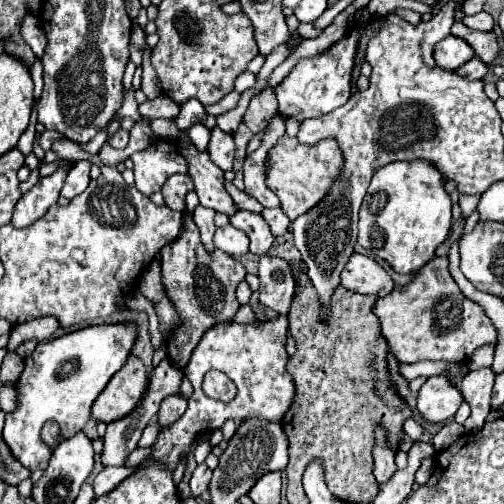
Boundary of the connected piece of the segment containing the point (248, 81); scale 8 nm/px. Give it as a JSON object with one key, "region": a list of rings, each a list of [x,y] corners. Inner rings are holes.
{"region":[[[246,70],[245,72],[241,73],[234,82],[234,90],[242,93],[243,91],[251,88],[256,81],[256,76]]]}

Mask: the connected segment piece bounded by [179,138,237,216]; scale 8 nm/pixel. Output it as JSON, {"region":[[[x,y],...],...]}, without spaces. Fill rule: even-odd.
{"region":[[[187,138],[183,140],[179,152],[183,152],[185,160],[189,162],[189,176],[195,182],[199,202],[207,208],[213,208],[215,212],[233,216],[237,212],[237,206],[223,186],[223,170],[211,162],[207,152],[197,152]]]}

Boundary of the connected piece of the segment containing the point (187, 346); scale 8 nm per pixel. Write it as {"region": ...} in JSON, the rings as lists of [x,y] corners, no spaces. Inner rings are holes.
{"region":[[[183,212],[183,230],[173,240],[161,250],[161,270],[163,270],[163,284],[167,288],[167,294],[175,302],[179,314],[181,314],[181,324],[173,332],[173,336],[167,342],[167,354],[177,368],[185,368],[195,346],[199,344],[201,336],[215,324],[233,320],[235,312],[239,310],[239,302],[235,298],[235,290],[239,282],[245,278],[245,266],[227,256],[225,252],[207,252],[199,238],[199,228],[193,222],[191,212]]]}

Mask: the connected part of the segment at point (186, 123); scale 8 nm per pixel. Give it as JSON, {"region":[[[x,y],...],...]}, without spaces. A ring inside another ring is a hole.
{"region":[[[191,98],[189,102],[185,102],[185,104],[181,106],[181,112],[179,112],[179,116],[175,118],[175,124],[177,124],[179,130],[187,130],[187,128],[191,128],[191,126],[195,126],[195,124],[201,124],[205,118],[207,118],[207,112],[205,112],[205,108],[201,106],[201,102],[195,100],[195,98]]]}

